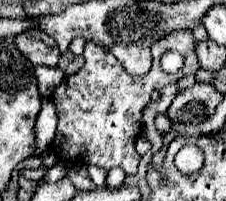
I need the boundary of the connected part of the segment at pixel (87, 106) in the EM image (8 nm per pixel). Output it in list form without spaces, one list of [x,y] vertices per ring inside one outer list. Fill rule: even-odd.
[[[175,31],[165,35],[163,39],[155,41],[153,45],[153,67],[145,75],[131,75],[125,67],[103,47],[87,41],[85,51],[85,65],[75,73],[69,75],[59,87],[55,87],[51,101],[57,109],[57,133],[51,143],[53,153],[61,163],[67,163],[73,157],[77,161],[89,161],[91,165],[103,167],[105,171],[113,167],[121,167],[125,175],[135,175],[141,155],[135,151],[135,139],[141,133],[141,111],[151,99],[153,89],[161,89],[171,81],[177,81],[185,75],[195,75],[199,69],[195,57],[195,41],[191,31]],[[169,51],[181,51],[185,57],[185,65],[179,73],[165,73],[159,65],[159,57]]]

